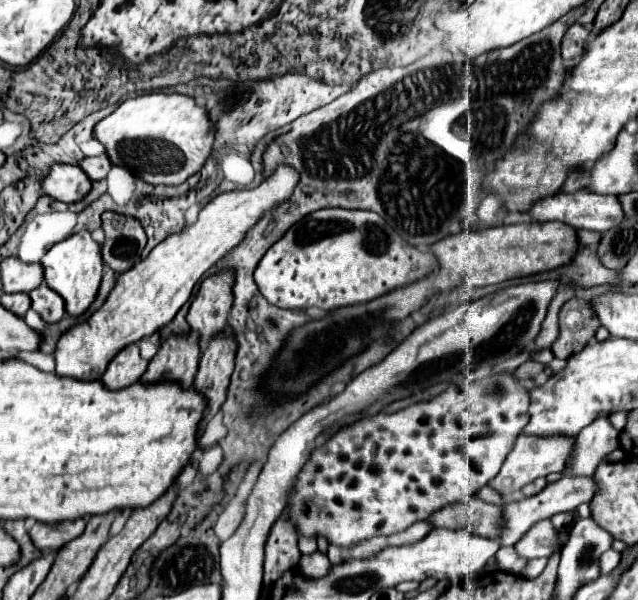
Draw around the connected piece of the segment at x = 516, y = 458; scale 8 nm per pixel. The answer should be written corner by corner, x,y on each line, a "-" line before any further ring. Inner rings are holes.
520,435
514,449
508,453
500,473
490,481
490,487
496,489
500,495
510,497
512,493
520,491
524,485
532,483
538,477
546,477
548,473
564,473
568,467
568,459
572,457
572,449
574,449
576,439
562,439
562,435
554,435
554,439
546,437
546,439
538,439
534,435

